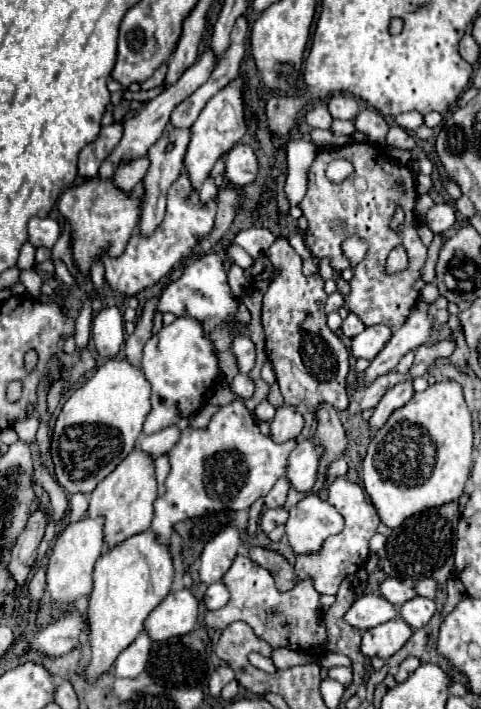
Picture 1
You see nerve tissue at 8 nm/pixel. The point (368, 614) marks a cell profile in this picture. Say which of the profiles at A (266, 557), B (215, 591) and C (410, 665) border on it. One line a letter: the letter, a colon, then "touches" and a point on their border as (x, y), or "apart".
A: apart
B: apart
C: apart

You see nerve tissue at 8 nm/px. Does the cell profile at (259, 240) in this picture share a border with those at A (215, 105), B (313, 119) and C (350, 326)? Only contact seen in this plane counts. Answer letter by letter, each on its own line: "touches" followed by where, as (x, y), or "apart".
A: apart
B: apart
C: apart

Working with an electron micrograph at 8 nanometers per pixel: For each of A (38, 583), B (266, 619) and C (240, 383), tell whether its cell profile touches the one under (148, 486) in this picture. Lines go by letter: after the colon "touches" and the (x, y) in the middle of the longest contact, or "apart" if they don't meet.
A: apart
B: apart
C: apart

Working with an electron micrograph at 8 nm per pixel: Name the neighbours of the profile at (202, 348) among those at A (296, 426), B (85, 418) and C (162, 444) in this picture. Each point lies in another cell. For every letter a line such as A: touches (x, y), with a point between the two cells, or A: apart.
A: apart
B: touches (150, 397)
C: touches (159, 430)

